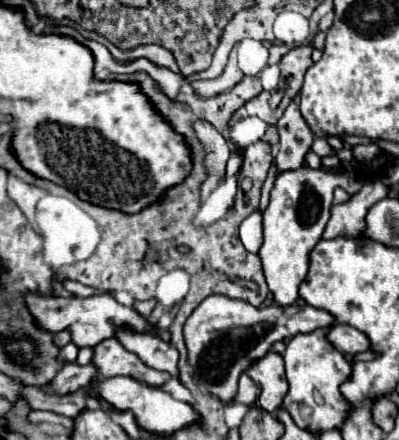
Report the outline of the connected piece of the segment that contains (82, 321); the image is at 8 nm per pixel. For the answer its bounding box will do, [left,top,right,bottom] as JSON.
[28,295,170,347]

